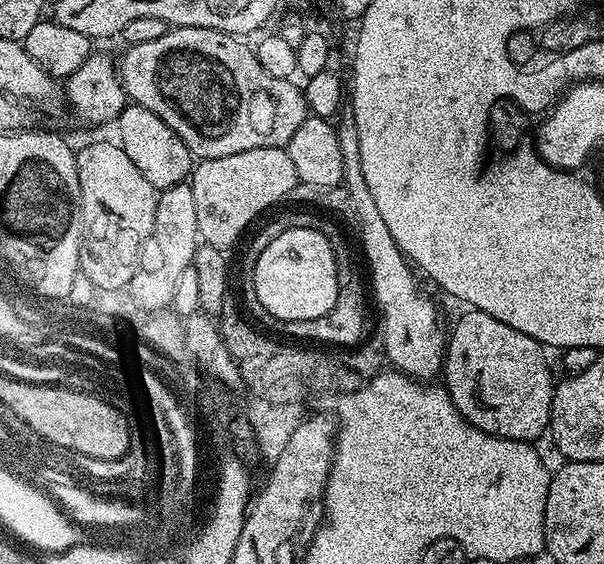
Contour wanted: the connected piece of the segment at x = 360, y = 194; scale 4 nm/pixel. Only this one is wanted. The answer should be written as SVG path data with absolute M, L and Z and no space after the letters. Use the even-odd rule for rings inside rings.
M350 113L341 114L335 128L338 146L342 148L342 186L349 194L350 216L352 215L353 225L360 230L360 247L364 250L364 259L372 274L372 291L380 306L385 360L411 379L435 380L444 366L446 327L440 324L435 301L420 288L413 264L400 252L394 237L390 237L390 229L386 229L386 221L382 221L378 205L374 205L374 193L370 193L370 185L366 185L366 177L362 173L362 149L355 117Z

